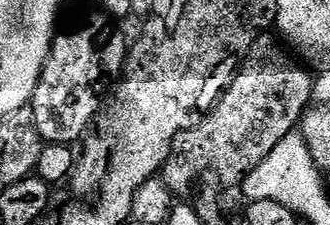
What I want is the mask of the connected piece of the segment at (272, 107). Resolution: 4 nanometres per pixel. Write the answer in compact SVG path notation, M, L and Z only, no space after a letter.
M262 34L259 37L213 111L189 132L177 137L163 169L165 185L173 191L174 197L188 197L185 195L209 175L217 176L221 184L240 185L283 138L294 135L305 113L310 111L314 77L309 77L310 73L277 45L278 37L274 36Z

